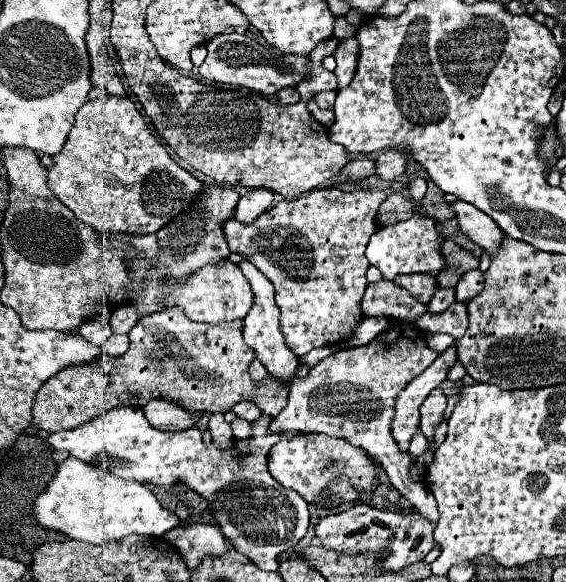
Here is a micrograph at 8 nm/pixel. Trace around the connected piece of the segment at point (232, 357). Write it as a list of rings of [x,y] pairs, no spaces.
[[[182,307],[142,317],[132,331],[130,349],[122,357],[98,357],[84,367],[70,367],[46,381],[32,403],[32,427],[48,433],[74,429],[118,405],[144,407],[150,399],[182,399],[188,411],[224,413],[244,399],[252,399],[262,413],[276,417],[286,405],[288,389],[278,387],[270,377],[256,389],[248,373],[255,358],[244,342],[244,321],[232,323],[196,323],[186,317]]]

